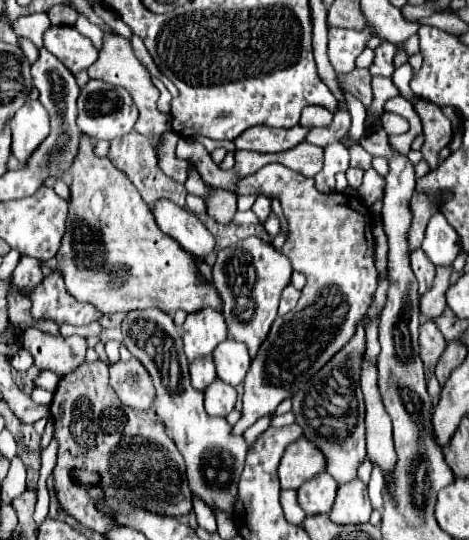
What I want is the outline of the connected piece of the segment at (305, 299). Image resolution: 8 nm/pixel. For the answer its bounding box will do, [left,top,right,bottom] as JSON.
[234,163,376,435]

